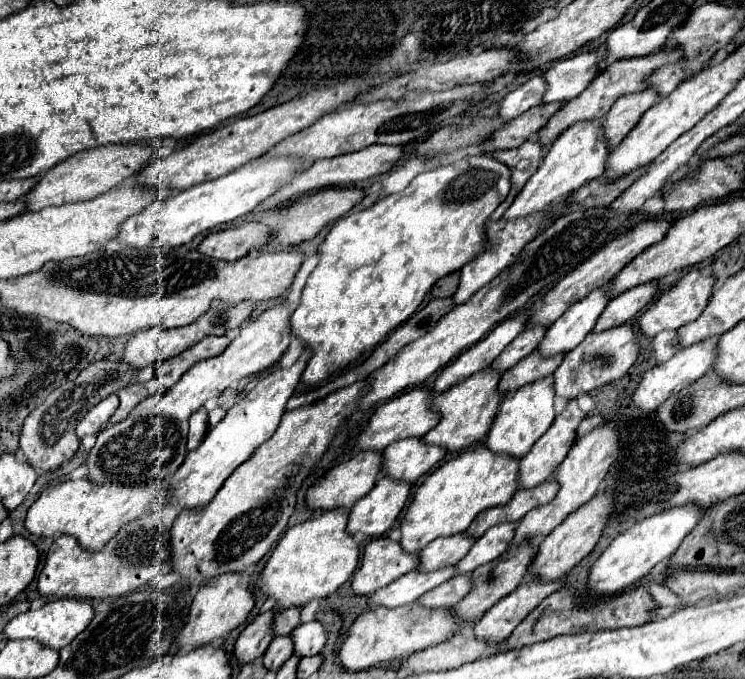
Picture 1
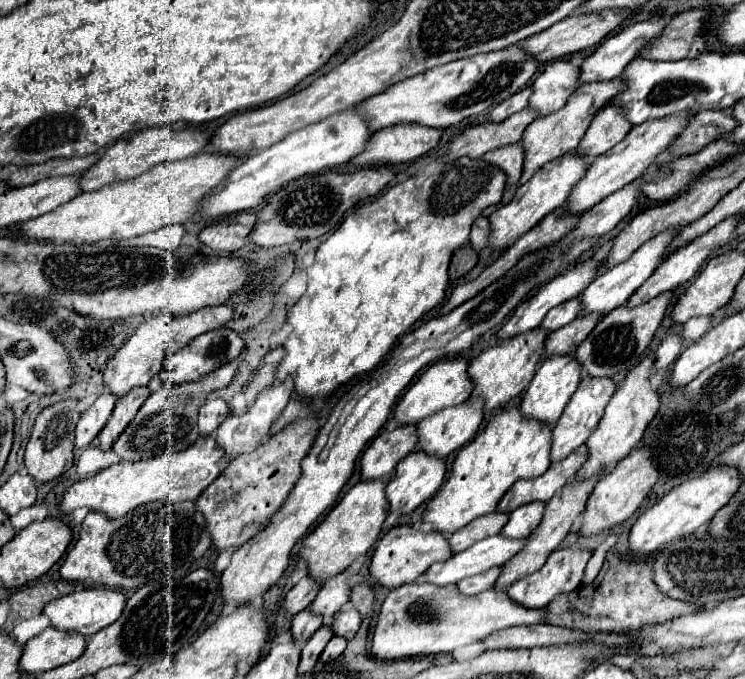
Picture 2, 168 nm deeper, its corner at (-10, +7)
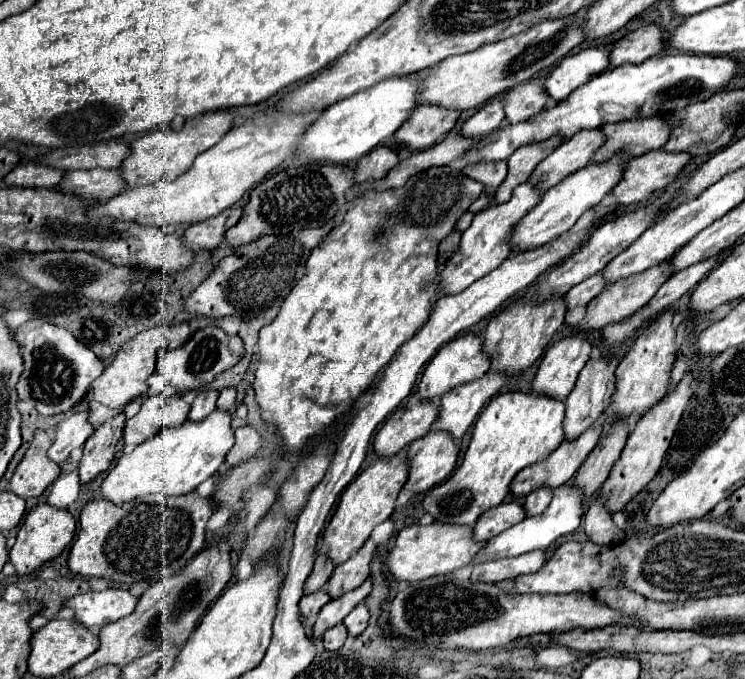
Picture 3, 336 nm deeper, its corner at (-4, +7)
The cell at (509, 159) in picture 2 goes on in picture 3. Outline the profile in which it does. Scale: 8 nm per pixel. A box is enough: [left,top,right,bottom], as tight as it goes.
[463,160,507,212]

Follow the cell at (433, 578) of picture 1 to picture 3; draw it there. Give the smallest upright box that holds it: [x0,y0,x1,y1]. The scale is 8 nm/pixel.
[473,484,583,566]

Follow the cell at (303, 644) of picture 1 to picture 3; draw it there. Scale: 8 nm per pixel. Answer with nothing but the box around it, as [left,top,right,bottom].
[343,602,369,636]

